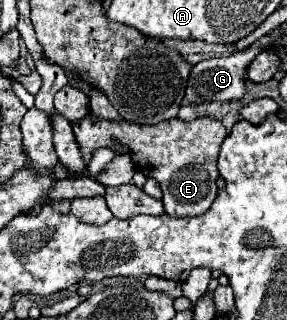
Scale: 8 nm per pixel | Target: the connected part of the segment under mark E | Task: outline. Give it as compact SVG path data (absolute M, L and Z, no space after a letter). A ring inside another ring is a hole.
M85 116L83 120L73 124L75 138L81 146L85 162L89 162L91 152L99 146L111 146L113 140L123 144L123 150L115 148L117 152L129 152L137 170L145 176L153 176L163 190L163 204L165 212L173 218L187 218L205 214L207 208L217 198L217 156L219 148L227 136L225 126L213 118L195 118L193 122L185 122L181 118L165 120L157 126L137 126L131 122L109 122L97 120L93 116Z

